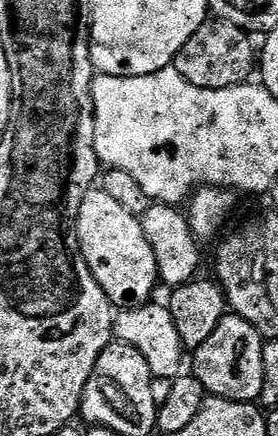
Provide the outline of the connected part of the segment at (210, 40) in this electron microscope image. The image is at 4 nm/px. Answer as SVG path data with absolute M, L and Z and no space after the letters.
M209 19L204 22L190 39L178 51L174 68L186 83L194 83L194 87L203 89L221 89L245 84L248 77L257 72L258 49L252 46L253 38L242 27L234 27L234 23L219 19Z

